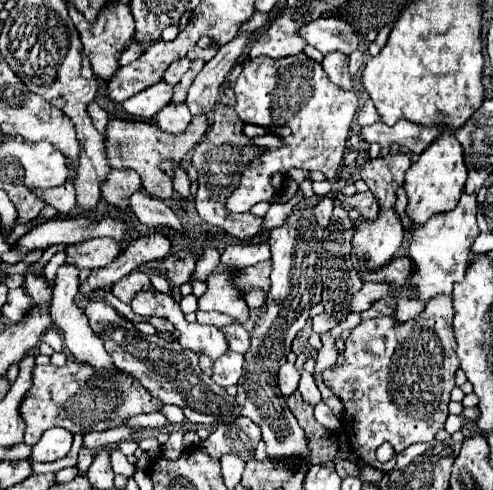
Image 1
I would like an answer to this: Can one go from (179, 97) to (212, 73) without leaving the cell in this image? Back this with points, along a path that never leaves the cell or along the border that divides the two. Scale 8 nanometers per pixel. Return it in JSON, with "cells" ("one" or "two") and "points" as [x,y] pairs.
{"cells":"two","points":[[186,104],[188,91],[196,75],[204,68],[205,63]]}

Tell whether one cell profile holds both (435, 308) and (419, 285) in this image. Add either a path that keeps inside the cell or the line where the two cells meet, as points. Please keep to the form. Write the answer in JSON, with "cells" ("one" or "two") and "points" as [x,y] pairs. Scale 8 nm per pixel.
{"cells":"two","points":[[410,320],[414,320],[414,317],[417,317],[425,309],[425,302],[429,301],[433,296],[437,296],[437,294],[452,294]]}

